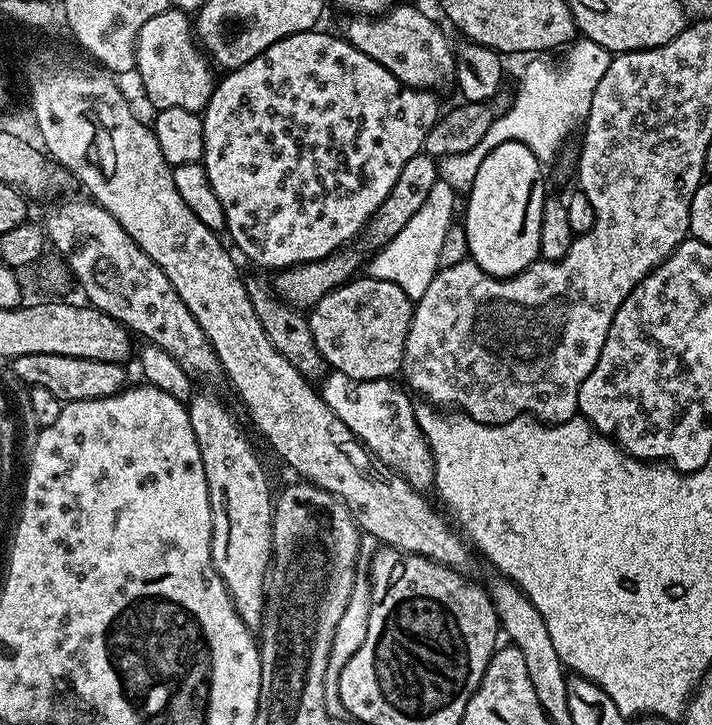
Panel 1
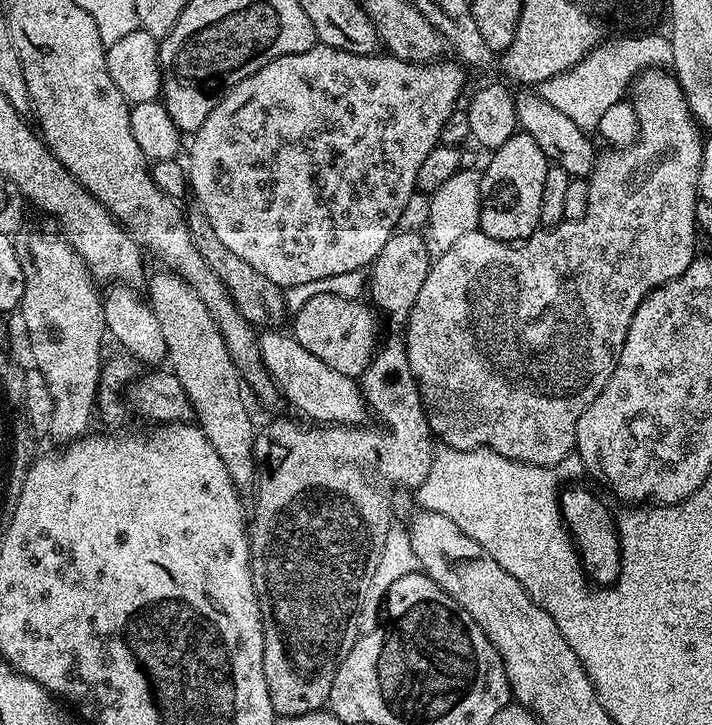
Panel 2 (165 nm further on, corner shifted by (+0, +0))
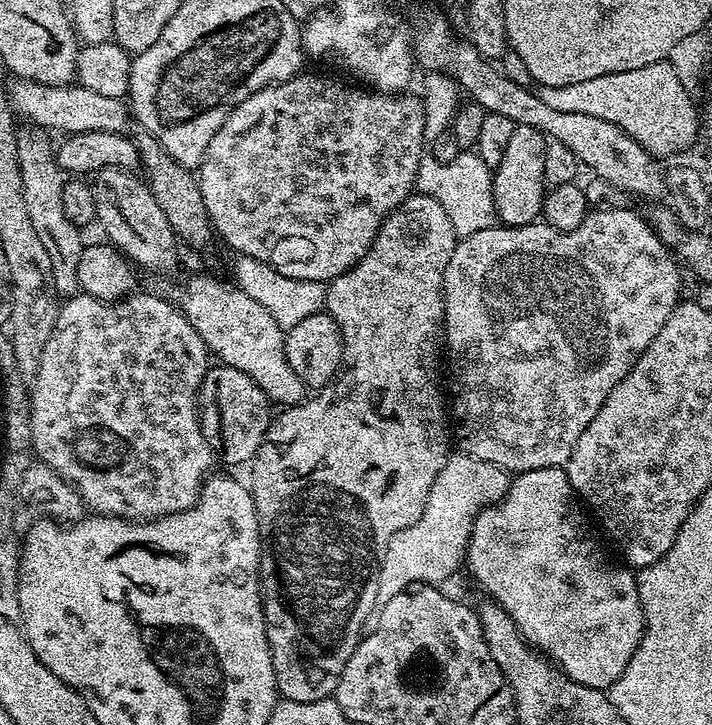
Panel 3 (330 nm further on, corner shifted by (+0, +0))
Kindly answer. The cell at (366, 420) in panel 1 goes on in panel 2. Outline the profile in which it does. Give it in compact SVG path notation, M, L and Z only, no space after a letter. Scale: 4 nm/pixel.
M264 330L258 336L262 362L268 368L268 374L275 382L279 395L283 399L285 396L301 412L301 417L317 425L363 425L367 421L364 419L370 416L370 409L364 402L359 383L353 377L338 374L338 370L326 366L322 358L314 358L314 354L299 344L295 336L280 331L284 330Z

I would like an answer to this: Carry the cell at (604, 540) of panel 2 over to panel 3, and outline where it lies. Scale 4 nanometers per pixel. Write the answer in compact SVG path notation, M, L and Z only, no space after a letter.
M563 467L521 472L509 483L508 493L497 504L483 508L476 516L472 533L468 536L466 568L472 571L473 578L488 591L487 595L500 604L502 610L506 610L506 614L510 614L510 618L516 624L516 629L523 634L525 642L547 657L555 667L567 674L574 682L587 688L607 690L611 688L614 682L618 682L618 678L622 674L622 670L626 670L634 650L638 650L640 640L644 636L644 611L642 610L642 602L638 598L636 572L623 563L617 562L615 564L604 553L604 548L600 545L599 538L592 533L588 520L590 521L589 513L582 507L576 491L572 488L567 471Z

